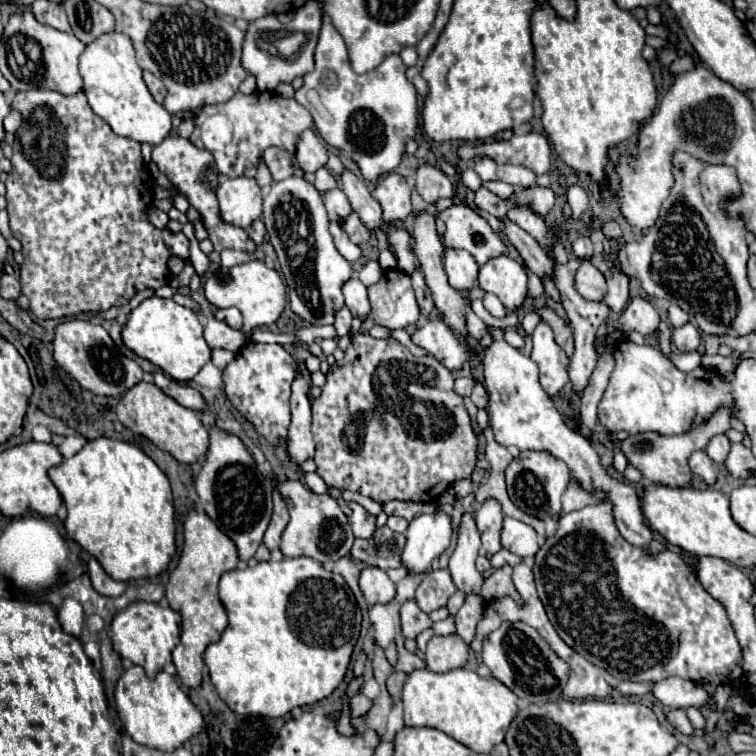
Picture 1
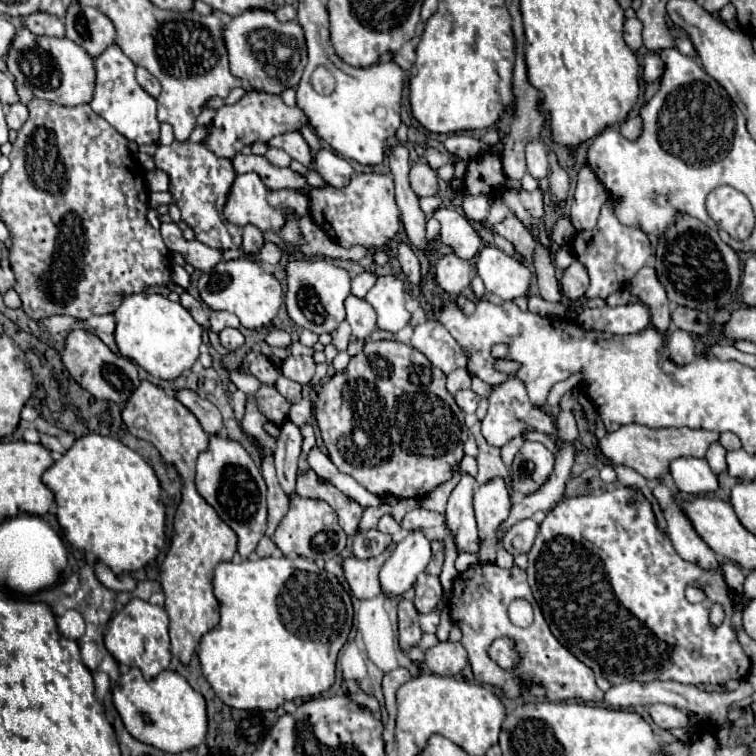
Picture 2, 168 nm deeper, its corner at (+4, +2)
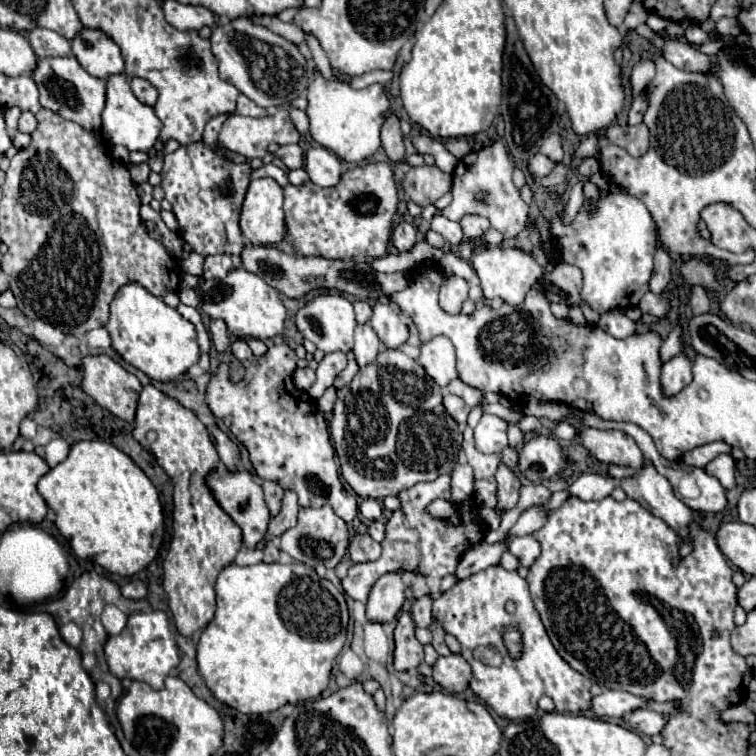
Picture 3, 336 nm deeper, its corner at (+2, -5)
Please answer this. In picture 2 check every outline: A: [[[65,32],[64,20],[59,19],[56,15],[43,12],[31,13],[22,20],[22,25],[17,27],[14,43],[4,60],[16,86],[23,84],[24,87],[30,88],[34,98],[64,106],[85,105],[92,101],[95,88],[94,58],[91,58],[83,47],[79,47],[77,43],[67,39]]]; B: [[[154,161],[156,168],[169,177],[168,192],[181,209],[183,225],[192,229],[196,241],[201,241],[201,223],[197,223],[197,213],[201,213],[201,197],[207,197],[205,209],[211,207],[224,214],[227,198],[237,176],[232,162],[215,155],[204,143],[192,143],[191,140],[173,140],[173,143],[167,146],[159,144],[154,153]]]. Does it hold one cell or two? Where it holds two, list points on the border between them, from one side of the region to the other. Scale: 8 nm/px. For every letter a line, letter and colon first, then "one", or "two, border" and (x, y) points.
A: two, border (22, 25), (32, 34), (51, 37), (65, 36)
B: one

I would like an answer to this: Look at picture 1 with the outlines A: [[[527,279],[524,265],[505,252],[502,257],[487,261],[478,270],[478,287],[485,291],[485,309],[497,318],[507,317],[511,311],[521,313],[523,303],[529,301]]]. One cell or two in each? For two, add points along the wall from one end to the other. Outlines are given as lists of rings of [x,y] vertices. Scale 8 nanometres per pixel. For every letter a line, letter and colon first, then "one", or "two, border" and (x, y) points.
A: two, border (485, 292), (491, 292), (508, 311)

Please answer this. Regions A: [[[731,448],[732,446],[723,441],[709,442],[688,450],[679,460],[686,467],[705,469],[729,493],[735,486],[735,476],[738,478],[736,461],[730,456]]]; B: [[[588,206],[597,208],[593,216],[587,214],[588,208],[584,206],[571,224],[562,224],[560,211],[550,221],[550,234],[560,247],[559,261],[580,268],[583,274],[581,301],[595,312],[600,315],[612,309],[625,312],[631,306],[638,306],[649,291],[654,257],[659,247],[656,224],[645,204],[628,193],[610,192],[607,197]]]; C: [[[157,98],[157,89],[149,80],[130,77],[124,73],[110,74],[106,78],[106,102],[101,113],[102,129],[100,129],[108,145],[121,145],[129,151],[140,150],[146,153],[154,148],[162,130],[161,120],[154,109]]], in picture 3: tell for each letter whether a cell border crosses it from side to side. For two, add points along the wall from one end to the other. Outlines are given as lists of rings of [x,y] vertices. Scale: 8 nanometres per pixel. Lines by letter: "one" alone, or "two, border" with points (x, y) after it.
A: two, border (729, 453), (719, 453), (703, 468)
B: one
C: two, border (131, 77), (130, 88), (133, 93), (141, 101), (153, 107)

